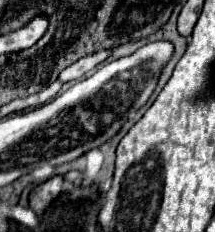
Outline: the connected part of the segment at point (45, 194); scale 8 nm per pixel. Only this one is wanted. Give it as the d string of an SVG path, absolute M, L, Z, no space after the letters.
M54 175L46 181L42 181L40 185L36 185L30 193L30 207L34 209L36 215L40 215L52 199L58 197L58 193L62 191L62 177L60 175Z

